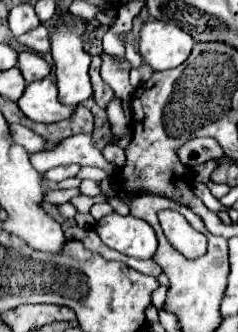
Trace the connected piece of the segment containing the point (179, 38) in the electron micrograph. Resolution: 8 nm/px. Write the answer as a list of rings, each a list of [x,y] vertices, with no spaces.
[[[150,20],[140,30],[140,56],[154,70],[180,66],[192,52],[194,40],[174,24]]]

